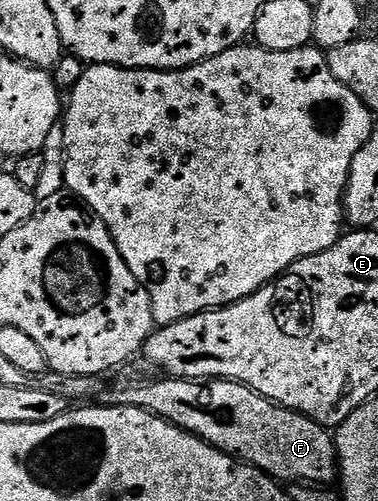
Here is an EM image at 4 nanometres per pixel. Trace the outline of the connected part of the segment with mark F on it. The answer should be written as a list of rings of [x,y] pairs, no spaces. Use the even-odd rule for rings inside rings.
[[[160,377],[160,382],[139,382],[136,386],[123,386],[120,390],[107,390],[101,398],[104,406],[128,406],[141,408],[153,416],[173,423],[177,428],[196,434],[198,438],[239,459],[265,471],[280,483],[299,482],[295,484],[331,484],[336,481],[339,472],[339,453],[335,451],[332,431],[298,414],[296,410],[286,410],[276,402],[270,402],[244,382],[232,382],[230,378],[213,378],[210,380],[192,380],[189,378]]]

